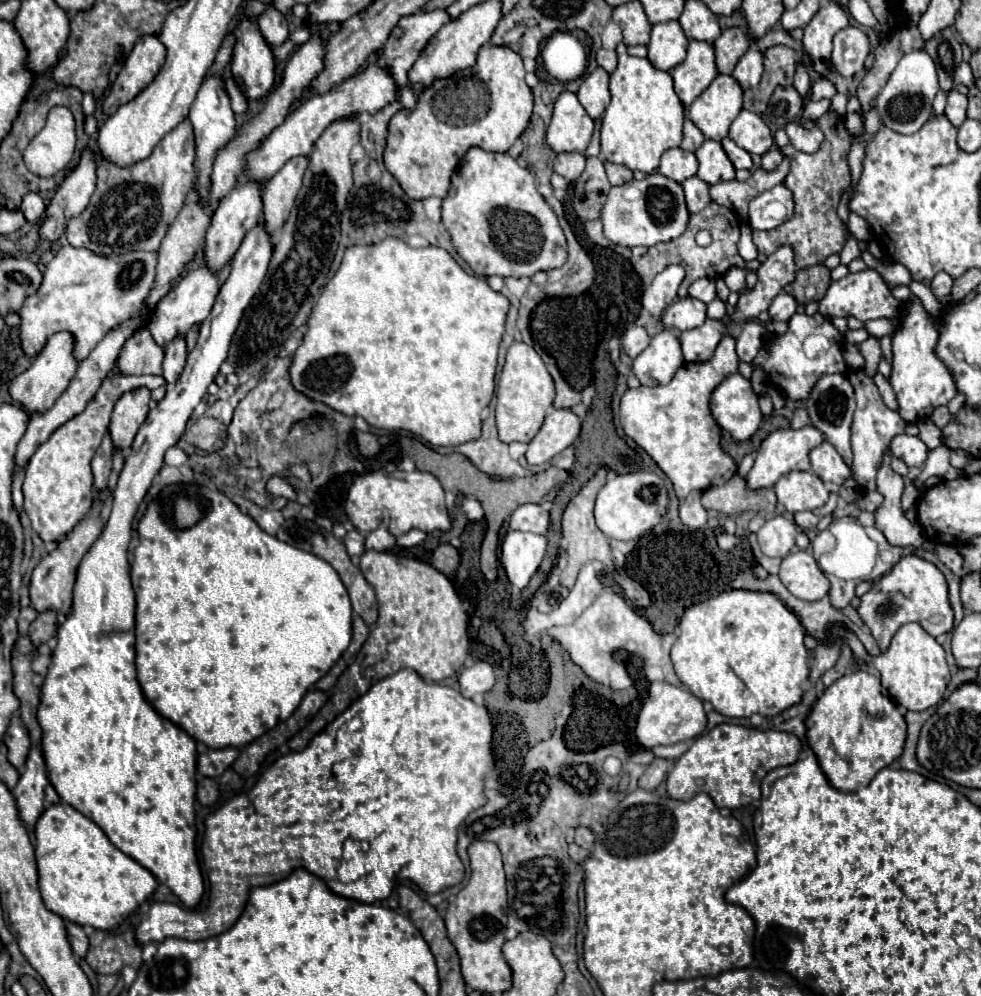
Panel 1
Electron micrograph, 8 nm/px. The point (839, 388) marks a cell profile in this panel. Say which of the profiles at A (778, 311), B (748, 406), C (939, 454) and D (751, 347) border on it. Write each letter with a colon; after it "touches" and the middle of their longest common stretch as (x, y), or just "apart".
A: apart
B: apart
C: apart
D: apart

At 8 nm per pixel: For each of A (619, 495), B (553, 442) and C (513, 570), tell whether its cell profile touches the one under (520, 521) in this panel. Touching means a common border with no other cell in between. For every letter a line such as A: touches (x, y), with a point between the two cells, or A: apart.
A: apart
B: apart
C: touches (522, 530)

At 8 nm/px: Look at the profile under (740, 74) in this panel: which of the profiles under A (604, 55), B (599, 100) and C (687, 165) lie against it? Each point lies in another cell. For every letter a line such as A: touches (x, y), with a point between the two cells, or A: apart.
A: apart
B: apart
C: apart

